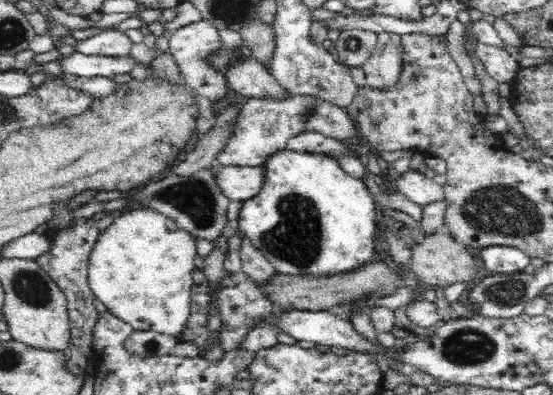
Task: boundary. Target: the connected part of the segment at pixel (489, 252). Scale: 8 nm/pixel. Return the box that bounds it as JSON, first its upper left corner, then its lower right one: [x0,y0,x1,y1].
[481,246,531,274]

